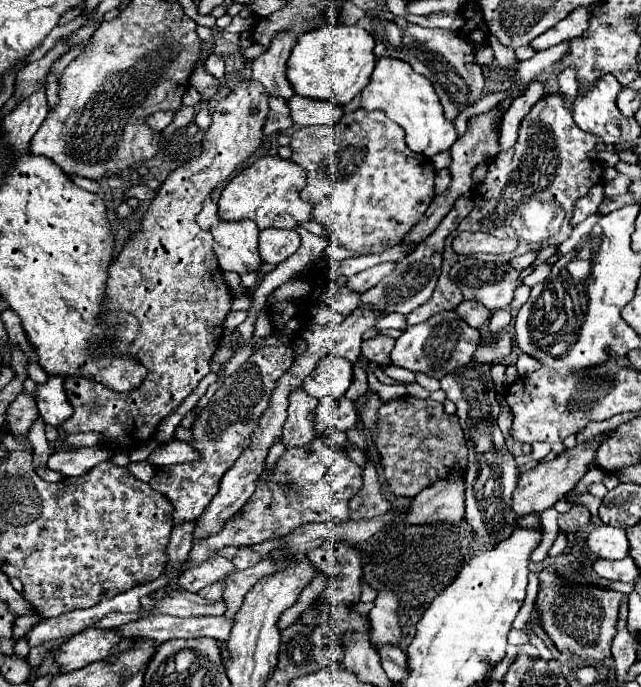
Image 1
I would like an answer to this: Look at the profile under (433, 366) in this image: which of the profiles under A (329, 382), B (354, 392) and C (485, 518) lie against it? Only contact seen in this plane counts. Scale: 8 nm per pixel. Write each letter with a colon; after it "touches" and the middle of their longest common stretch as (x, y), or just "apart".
A: apart
B: apart
C: touches (455, 369)

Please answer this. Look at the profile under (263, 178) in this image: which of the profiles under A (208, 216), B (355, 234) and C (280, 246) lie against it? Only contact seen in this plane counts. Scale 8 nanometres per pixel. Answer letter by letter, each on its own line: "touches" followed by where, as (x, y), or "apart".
A: touches (217, 213)
B: touches (304, 186)
C: touches (278, 228)

